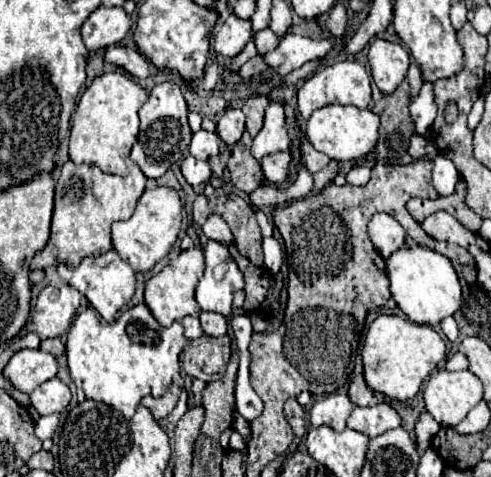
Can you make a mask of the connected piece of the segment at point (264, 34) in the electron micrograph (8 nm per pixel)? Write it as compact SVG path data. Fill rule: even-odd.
M270 28L262 30L260 32L260 47L264 47L264 52L260 53L265 55L265 53L273 51L273 49L275 49L275 47L279 44L279 41L279 37L277 37Z

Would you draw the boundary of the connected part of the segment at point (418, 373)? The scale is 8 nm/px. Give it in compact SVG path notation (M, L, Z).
M379 315L367 329L363 343L365 381L373 391L391 399L413 399L423 379L447 357L447 345L431 325L417 325L399 315Z

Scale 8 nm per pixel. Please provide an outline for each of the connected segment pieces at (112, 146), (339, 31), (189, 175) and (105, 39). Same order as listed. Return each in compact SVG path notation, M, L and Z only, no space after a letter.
M109 71L101 77L95 77L93 83L83 91L77 109L73 113L71 125L71 143L69 157L73 163L95 165L103 173L115 173L125 177L127 165L125 159L131 153L133 143L139 133L139 115L137 111L147 101L145 89L135 83L125 71Z
M337 3L329 13L325 29L331 33L331 37L339 39L345 33L345 25L347 25L347 9L343 3Z
M187 155L187 157L181 161L181 173L183 173L183 177L187 179L187 183L193 185L193 187L207 183L209 177L211 177L209 163L199 161L199 159L195 159L193 155Z
M97 7L81 25L87 49L105 49L119 43L131 29L131 19L121 7Z

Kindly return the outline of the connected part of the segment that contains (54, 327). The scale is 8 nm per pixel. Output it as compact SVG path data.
M47 285L31 311L35 331L41 339L61 337L69 331L77 307L81 303L81 293L69 285L53 287Z

